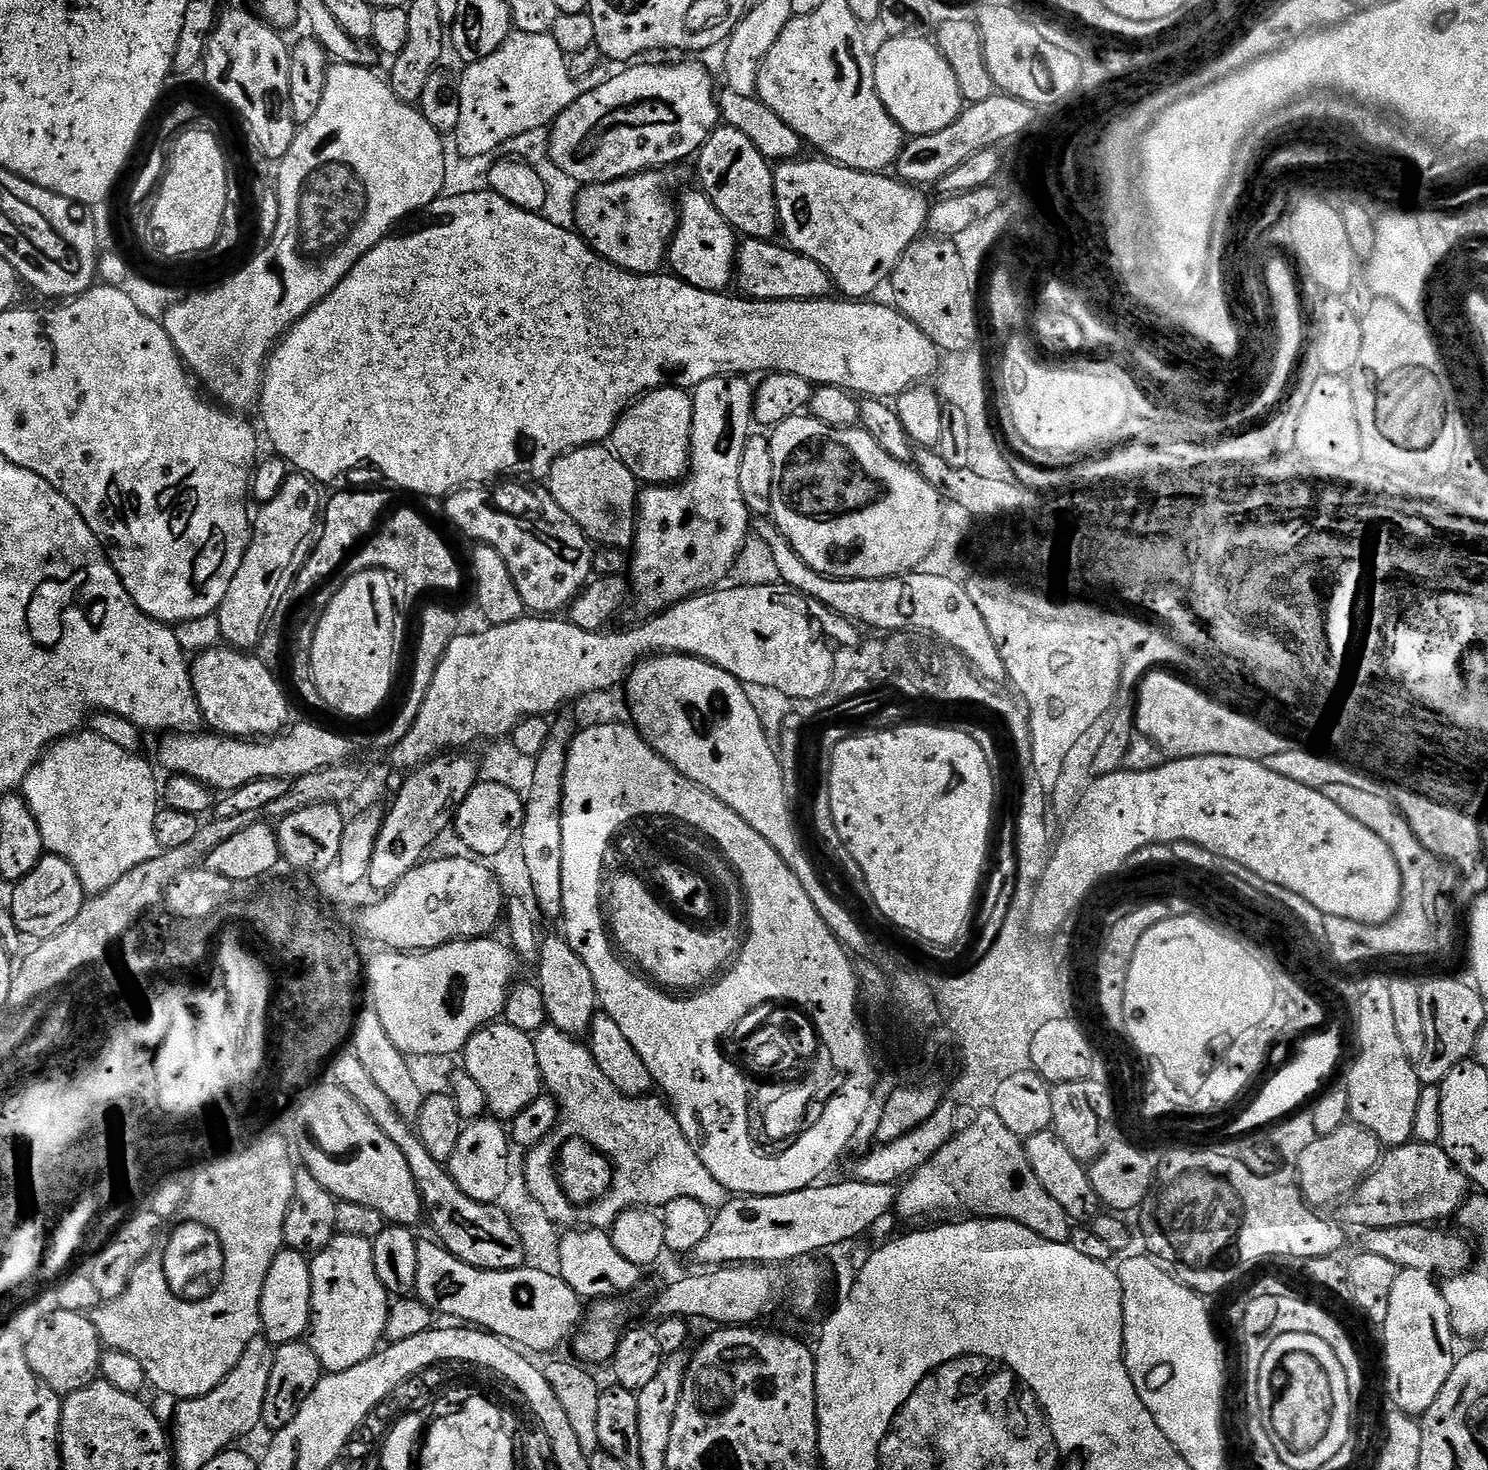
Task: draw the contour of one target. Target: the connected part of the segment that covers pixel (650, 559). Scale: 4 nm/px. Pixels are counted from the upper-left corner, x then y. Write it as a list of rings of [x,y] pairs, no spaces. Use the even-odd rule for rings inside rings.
[[[719,376],[696,385],[691,393],[693,428],[687,475],[677,483],[648,486],[639,493],[636,537],[630,549],[630,592],[633,597],[636,595],[637,602],[648,614],[659,614],[680,600],[719,585],[749,538],[750,513],[746,502],[742,502],[738,466],[742,466],[742,450],[754,428],[754,384],[750,381],[748,376]]]

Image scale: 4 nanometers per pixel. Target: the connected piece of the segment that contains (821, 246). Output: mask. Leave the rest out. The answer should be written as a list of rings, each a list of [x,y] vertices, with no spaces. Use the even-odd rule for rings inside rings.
[[[827,158],[804,159],[783,161],[774,172],[783,239],[795,252],[814,258],[814,262],[831,276],[833,285],[844,291],[841,293],[845,297],[871,297],[868,296],[871,292],[878,291],[883,284],[885,287],[904,251],[925,231],[930,200],[920,193],[923,191],[919,187],[891,175],[888,177],[888,174],[860,172],[857,168],[834,164]]]

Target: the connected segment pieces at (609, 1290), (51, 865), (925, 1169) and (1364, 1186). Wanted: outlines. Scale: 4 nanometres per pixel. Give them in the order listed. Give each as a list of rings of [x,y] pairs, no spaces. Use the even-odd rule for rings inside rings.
[[[599,1228],[568,1230],[561,1235],[562,1254],[561,1278],[585,1301],[603,1302],[609,1298],[624,1298],[640,1284],[642,1270],[634,1262],[626,1262],[614,1246],[611,1235]],[[568,1232],[568,1233],[567,1233]]]
[[[51,854],[43,856],[38,866],[36,866],[26,878],[20,880],[15,885],[13,892],[14,898],[11,911],[14,922],[17,923],[17,928],[21,936],[24,938],[33,936],[33,941],[36,942],[49,939],[62,931],[68,923],[78,917],[78,912],[82,910],[86,901],[84,887],[78,878],[78,874],[74,870],[74,866],[70,866],[70,862],[66,862],[61,856],[54,856]]]
[[[995,1110],[977,1111],[974,1118],[976,1121],[969,1128],[961,1127],[948,1144],[942,1146],[938,1154],[934,1154],[934,1158],[926,1161],[899,1185],[895,1215],[910,1220],[938,1212],[968,1212],[964,1214],[972,1218],[1013,1220],[1034,1230],[1034,1234],[1038,1234],[1044,1240],[1059,1244],[1069,1243],[1074,1229],[1073,1221],[1068,1219],[1066,1210],[1062,1210],[1062,1206],[1058,1206],[1058,1202],[1054,1202],[1054,1198],[1046,1194],[1042,1182],[1038,1182],[1038,1174],[1034,1174],[1024,1149],[1025,1141],[1006,1130],[1002,1118],[998,1118]]]
[[[1409,1142],[1391,1149],[1381,1159],[1343,1205],[1344,1216],[1354,1227],[1363,1230],[1397,1228],[1407,1224],[1432,1226],[1440,1222],[1436,1220],[1455,1217],[1469,1195],[1469,1180],[1454,1162],[1450,1162],[1439,1144]]]

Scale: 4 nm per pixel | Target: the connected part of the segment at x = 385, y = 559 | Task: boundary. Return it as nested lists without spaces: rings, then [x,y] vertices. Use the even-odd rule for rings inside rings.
[[[412,508],[393,511],[374,535],[347,561],[349,573],[379,568],[401,580],[412,592],[452,592],[460,584],[460,564],[448,544]]]

